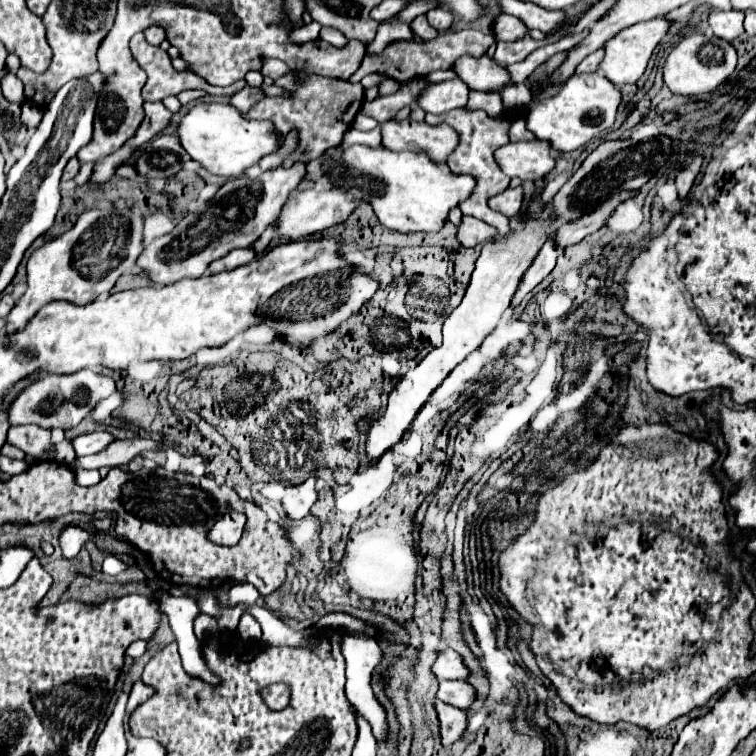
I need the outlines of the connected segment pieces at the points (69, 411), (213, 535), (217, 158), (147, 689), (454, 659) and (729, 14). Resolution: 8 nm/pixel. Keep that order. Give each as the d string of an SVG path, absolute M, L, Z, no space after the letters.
M82 369L72 375L42 375L8 405L8 423L10 425L38 425L44 429L60 427L70 429L78 425L100 399L110 397L116 391L114 379L106 375L98 375L90 369Z
M230 511L226 513L214 527L208 532L208 539L222 546L233 546L240 541L242 527L246 523L246 517L242 513Z
M198 103L178 123L176 135L186 153L206 171L224 177L238 177L246 167L260 161L262 155L278 149L278 133L270 121L246 121L238 109L228 103Z
M136 681L132 685L132 691L130 691L130 697L128 697L128 705L126 705L126 719L124 723L128 723L128 717L132 715L132 711L154 695L154 689L150 685L144 685L142 681Z
M442 647L436 653L438 657L432 663L432 673L436 675L436 679L466 679L468 677L468 669L462 665L462 657L456 651Z
M710 11L708 25L716 37L724 41L732 41L744 33L744 13L740 11Z

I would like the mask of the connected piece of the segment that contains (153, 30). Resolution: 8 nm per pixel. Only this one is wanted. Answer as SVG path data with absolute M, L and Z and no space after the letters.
M152 25L152 27L148 27L148 29L144 31L144 37L146 37L146 41L148 41L150 45L160 45L160 43L166 39L166 33L164 33L162 27Z

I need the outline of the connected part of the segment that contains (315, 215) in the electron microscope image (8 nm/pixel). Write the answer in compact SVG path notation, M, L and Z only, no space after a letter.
M330 189L330 191L292 191L278 221L276 221L276 229L282 237L290 239L290 241L300 241L304 237L316 235L336 223L344 223L348 219L348 215L354 211L354 207L358 205L356 199L350 199L344 189Z

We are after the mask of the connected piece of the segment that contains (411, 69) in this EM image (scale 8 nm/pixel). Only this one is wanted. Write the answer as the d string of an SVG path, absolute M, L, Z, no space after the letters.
M464 29L464 31L448 31L442 33L440 37L432 39L432 41L416 41L416 39L406 39L406 41L392 41L384 47L384 51L372 55L366 53L364 61L360 65L360 69L350 77L350 81L358 83L362 77L378 73L378 75L386 75L390 79L396 79L398 83L406 83L412 77L424 77L430 71L438 71L438 69L450 69L454 65L454 61L462 55L474 55L480 57L486 53L486 49L496 43L494 35L484 35L480 31L474 29Z

